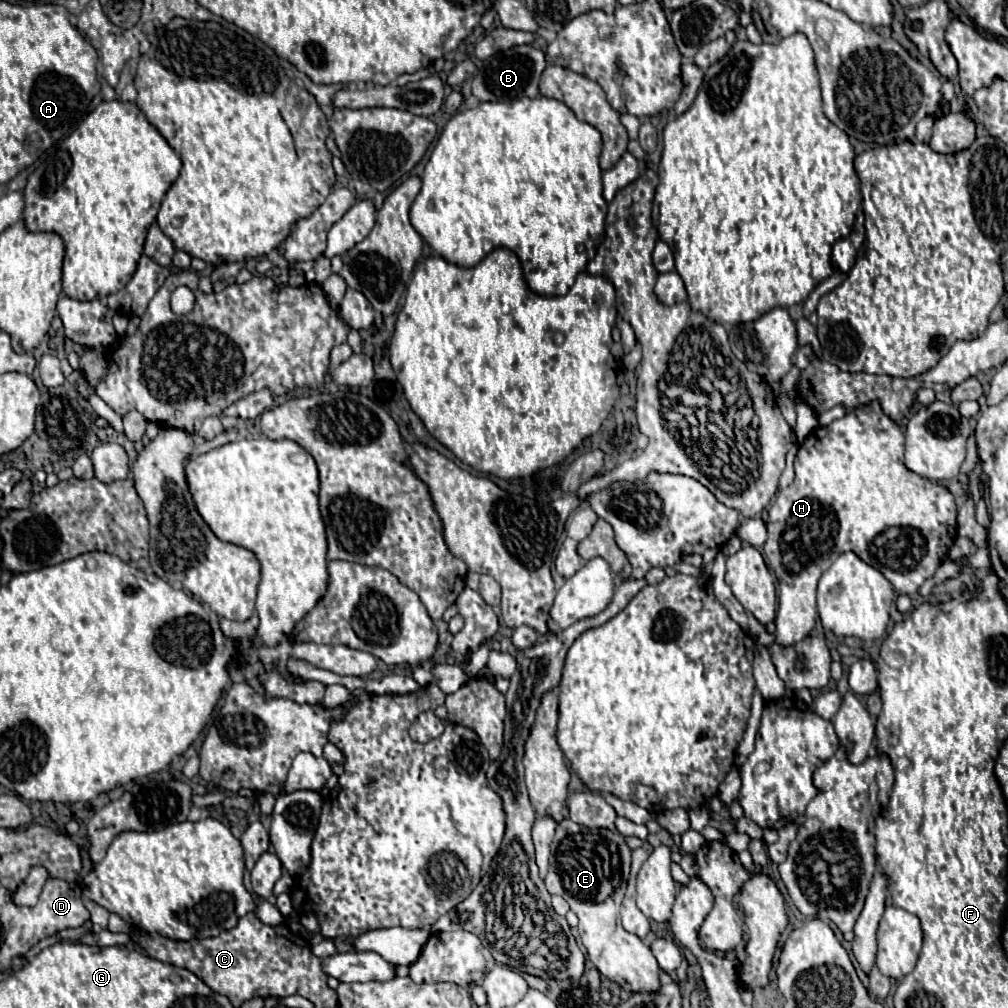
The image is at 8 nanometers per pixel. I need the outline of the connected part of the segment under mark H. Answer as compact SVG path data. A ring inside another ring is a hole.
M868 405L856 407L850 413L846 413L846 417L842 417L842 419L838 419L838 421L826 425L826 427L818 427L816 431L812 431L812 435L808 435L806 441L798 449L798 455L794 459L794 471L796 471L796 477L790 483L790 487L778 491L774 503L770 503L770 507L768 507L768 521L766 521L768 541L764 543L766 559L768 559L770 567L776 573L778 587L780 587L778 611L776 611L776 619L774 619L774 625L776 625L774 643L780 645L780 647L790 647L790 645L802 641L814 629L814 623L816 623L816 617L818 617L818 613L816 613L816 585L818 585L818 579L836 561L836 557L840 553L854 551L864 563L878 569L894 585L896 593L916 595L918 589L922 587L922 583L928 577L932 577L934 571L938 569L938 565L946 559L946 555L948 555L948 551L950 551L950 547L952 547L952 543L956 539L956 501L954 501L954 495L946 487L942 487L940 483L932 483L930 479L924 479L924 477L912 473L904 465L904 433L902 433L902 429L888 415L884 415L884 413L878 415Z

